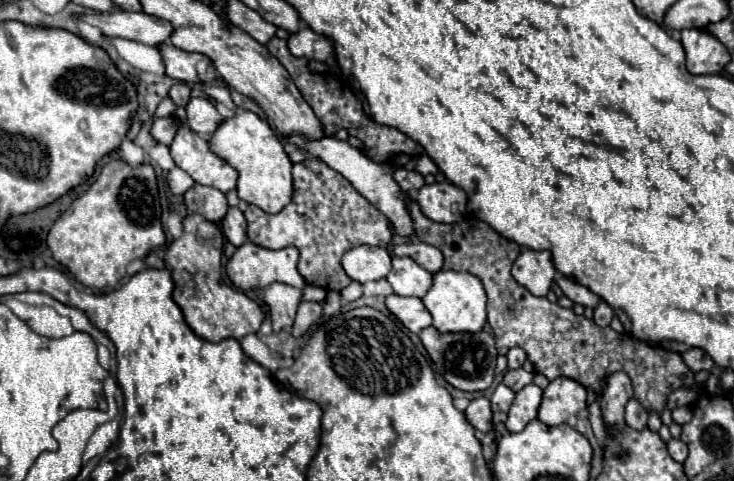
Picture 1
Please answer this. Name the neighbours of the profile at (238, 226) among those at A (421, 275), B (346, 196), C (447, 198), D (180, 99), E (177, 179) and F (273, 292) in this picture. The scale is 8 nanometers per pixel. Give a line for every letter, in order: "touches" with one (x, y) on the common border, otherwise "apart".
A: apart
B: touches (246, 224)
C: apart
D: apart
E: apart
F: apart

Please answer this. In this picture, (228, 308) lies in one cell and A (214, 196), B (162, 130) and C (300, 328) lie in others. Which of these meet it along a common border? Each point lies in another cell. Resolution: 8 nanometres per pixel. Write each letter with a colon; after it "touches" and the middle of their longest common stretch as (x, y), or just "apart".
A: touches (204, 217)
B: apart
C: apart

